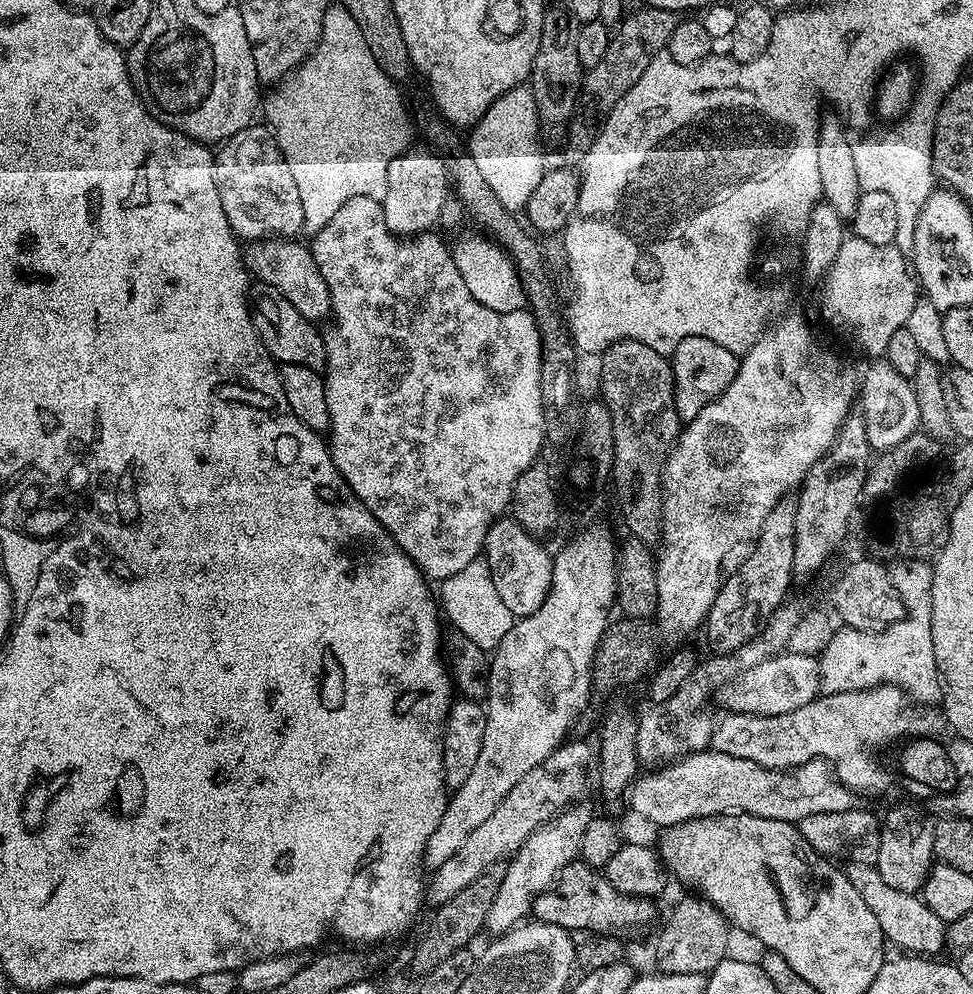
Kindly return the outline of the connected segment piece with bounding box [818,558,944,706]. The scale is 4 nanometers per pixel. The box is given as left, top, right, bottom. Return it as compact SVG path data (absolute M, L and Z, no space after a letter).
M903 558L891 565L892 581L900 592L904 603L904 616L881 632L863 632L857 628L840 626L833 631L830 646L820 653L820 687L825 693L857 692L867 688L876 688L880 684L892 684L908 693L909 697L920 706L936 706L943 701L940 689L938 666L934 662L934 638L930 630L930 594L932 593L932 568L923 560L906 560Z

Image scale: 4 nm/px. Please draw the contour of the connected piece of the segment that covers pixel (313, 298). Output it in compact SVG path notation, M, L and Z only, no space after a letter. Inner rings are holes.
M296 238L251 241L243 249L244 264L255 279L257 276L261 280L261 285L278 290L282 298L290 301L298 309L298 314L302 314L302 318L313 322L327 321L332 315L330 286L326 286L326 278L322 278L318 262L314 262L311 247L300 242Z

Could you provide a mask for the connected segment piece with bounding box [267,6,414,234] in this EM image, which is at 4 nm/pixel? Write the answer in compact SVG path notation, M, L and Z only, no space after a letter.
M339 6L329 8L316 49L295 72L279 81L277 92L268 100L267 123L294 173L298 195L302 197L304 226L309 233L321 232L350 198L365 196L383 201L390 162L409 147L412 132L414 136L414 124L408 121L404 100L396 88L397 81L391 80L374 62L370 46L366 46L366 38L362 38L362 30L352 15Z

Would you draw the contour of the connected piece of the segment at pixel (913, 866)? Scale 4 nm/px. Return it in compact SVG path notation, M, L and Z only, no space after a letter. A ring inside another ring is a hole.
M896 804L888 813L883 813L878 858L874 867L878 874L882 874L882 882L894 886L894 890L919 893L924 887L924 879L928 876L928 871L934 866L936 825L933 817L925 812L912 804Z

